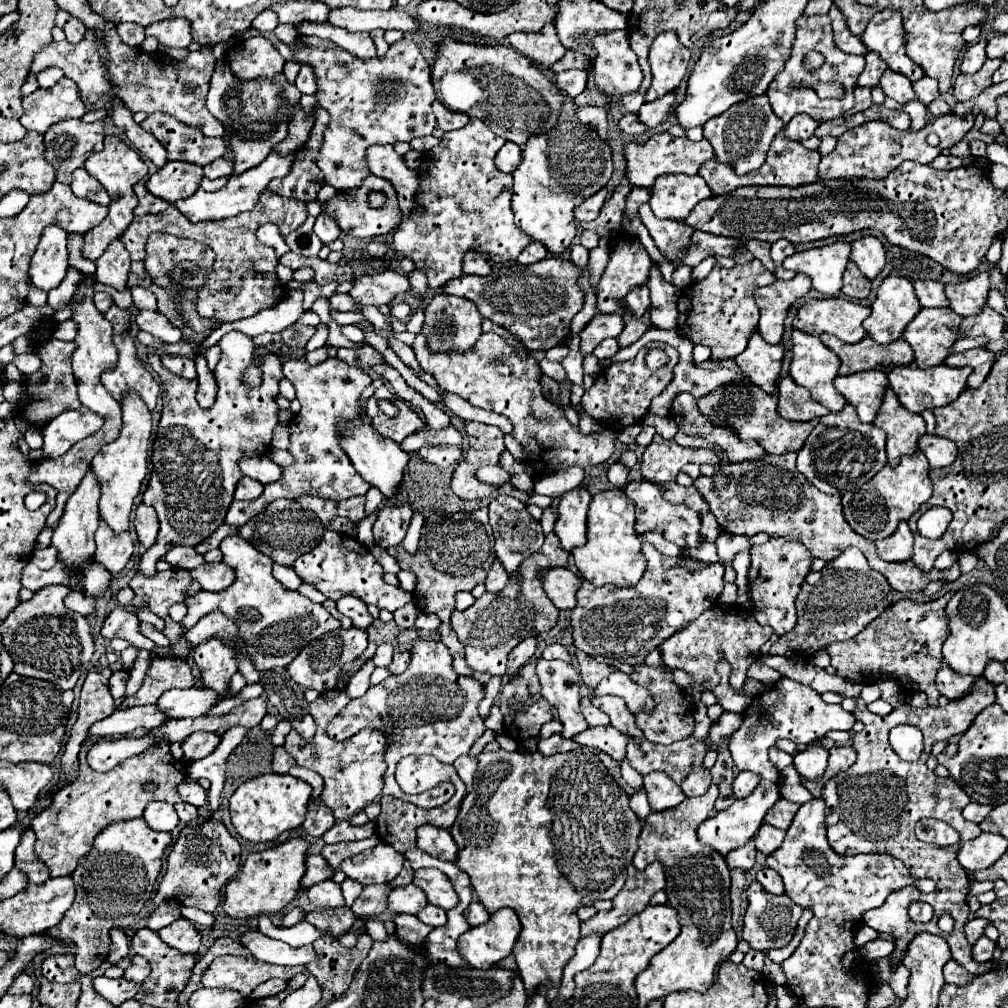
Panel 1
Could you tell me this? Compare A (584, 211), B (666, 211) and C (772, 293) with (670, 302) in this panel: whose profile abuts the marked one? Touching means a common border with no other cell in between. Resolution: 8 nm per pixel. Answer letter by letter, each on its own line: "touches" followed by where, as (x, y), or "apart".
A: apart
B: apart
C: apart

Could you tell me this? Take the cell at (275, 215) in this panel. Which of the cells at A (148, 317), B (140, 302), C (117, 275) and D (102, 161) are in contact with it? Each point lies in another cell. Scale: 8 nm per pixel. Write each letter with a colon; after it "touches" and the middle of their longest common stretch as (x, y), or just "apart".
A: touches (171, 321)
B: touches (150, 290)
C: touches (130, 260)
D: touches (128, 227)

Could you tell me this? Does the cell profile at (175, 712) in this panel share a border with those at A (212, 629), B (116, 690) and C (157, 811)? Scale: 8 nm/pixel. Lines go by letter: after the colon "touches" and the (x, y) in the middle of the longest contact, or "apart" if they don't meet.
A: apart
B: apart
C: apart

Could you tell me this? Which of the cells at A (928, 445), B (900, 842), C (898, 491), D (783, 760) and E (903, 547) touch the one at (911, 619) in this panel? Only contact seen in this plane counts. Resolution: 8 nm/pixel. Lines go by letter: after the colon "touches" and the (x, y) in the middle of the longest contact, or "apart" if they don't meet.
A: apart
B: touches (848, 679)
C: apart
D: apart
E: apart

